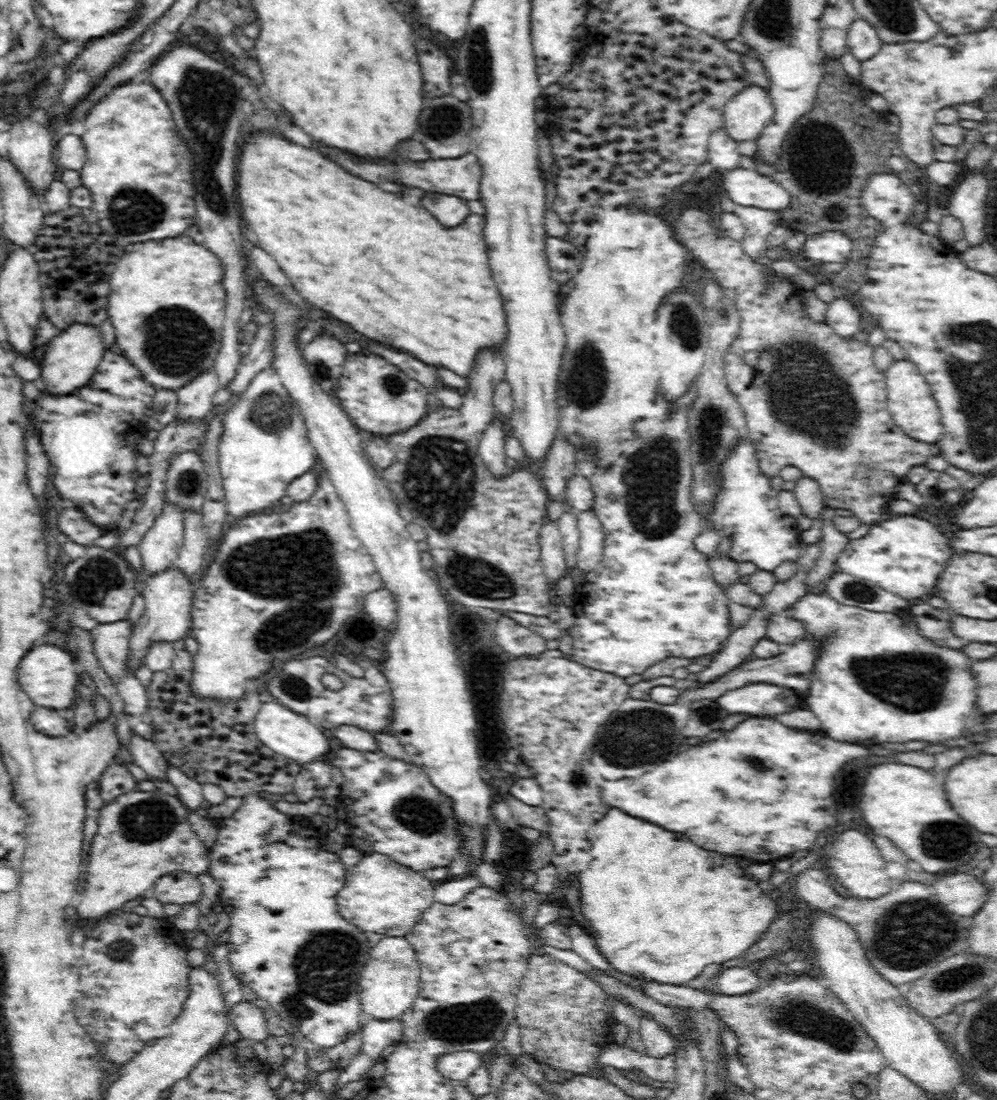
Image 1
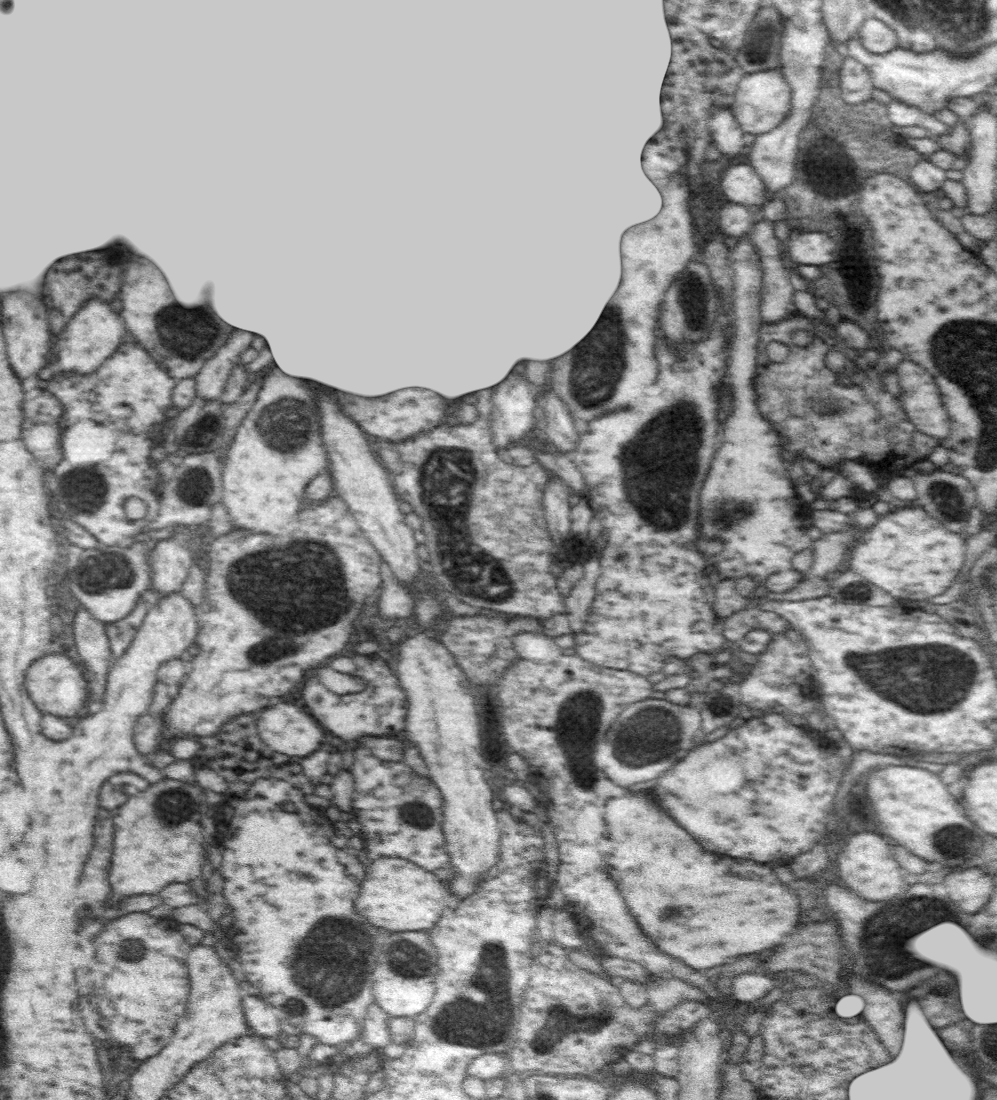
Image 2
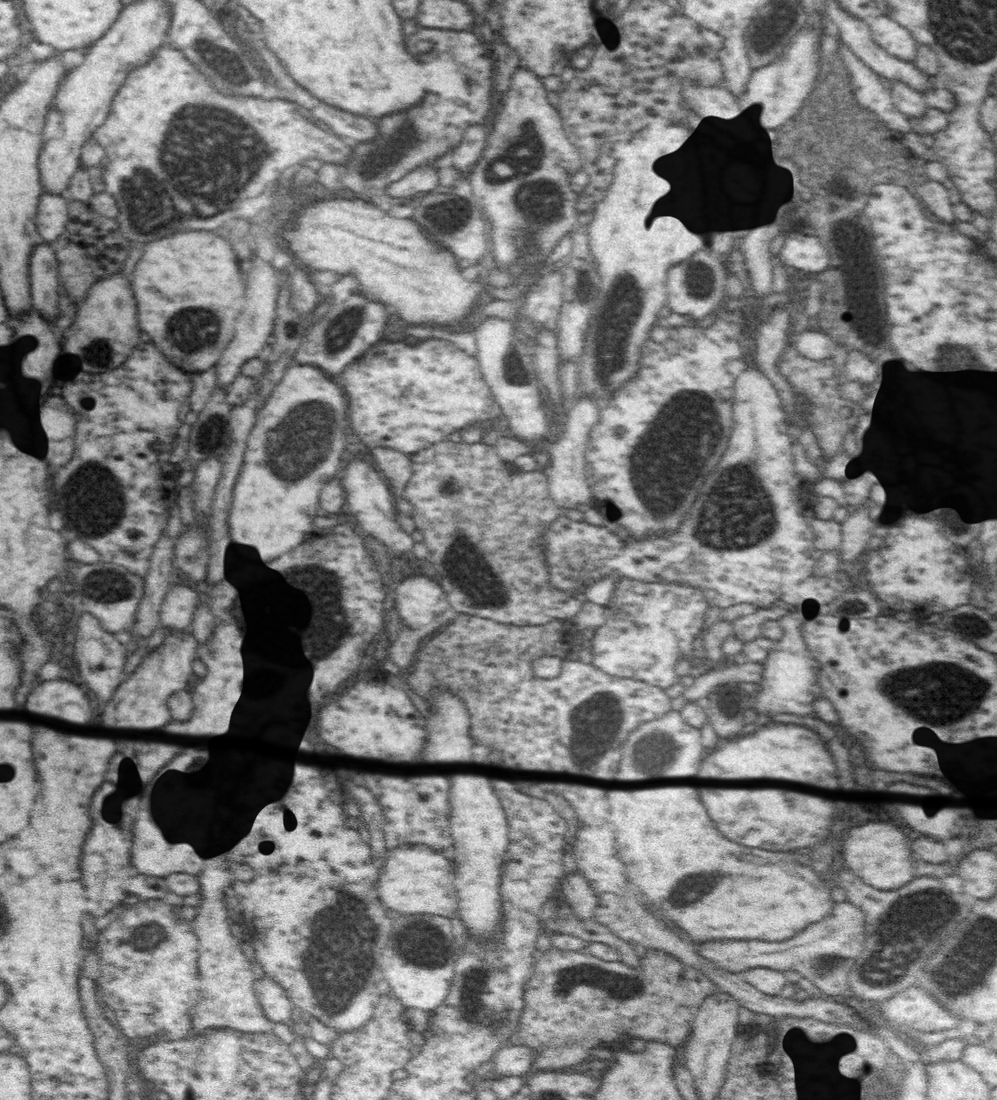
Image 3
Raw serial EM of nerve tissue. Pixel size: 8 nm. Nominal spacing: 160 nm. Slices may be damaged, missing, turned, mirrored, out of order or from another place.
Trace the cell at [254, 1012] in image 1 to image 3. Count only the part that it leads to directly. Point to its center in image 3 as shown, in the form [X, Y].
[277, 1005]

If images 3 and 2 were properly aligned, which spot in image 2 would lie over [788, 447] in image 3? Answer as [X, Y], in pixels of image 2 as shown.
[789, 439]

